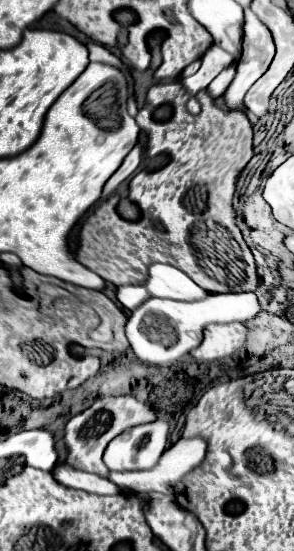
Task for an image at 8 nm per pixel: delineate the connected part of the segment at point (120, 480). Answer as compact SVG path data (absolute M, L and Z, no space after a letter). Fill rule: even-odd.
M179 439L173 447L169 447L159 463L149 469L149 471L109 471L109 481L113 481L119 489L131 489L135 493L171 493L173 485L179 483L193 467L197 467L201 463L201 453L207 451L207 441L205 439Z

